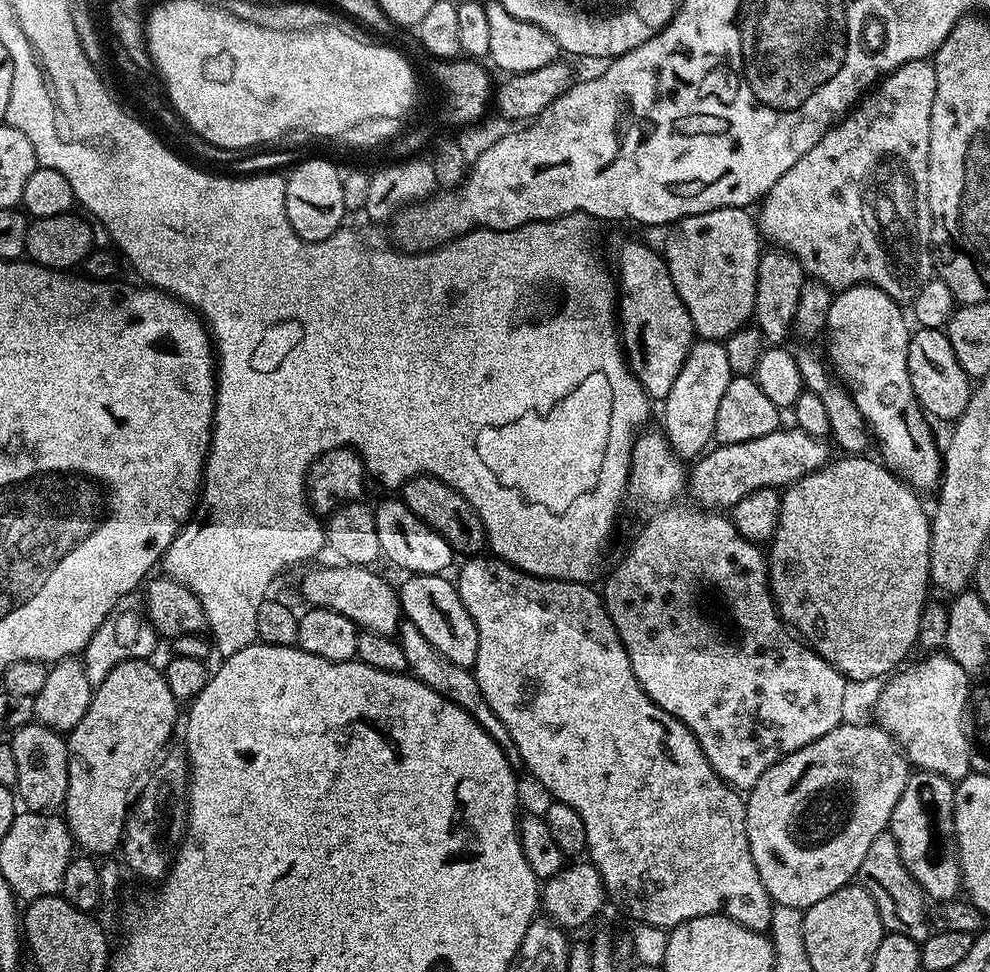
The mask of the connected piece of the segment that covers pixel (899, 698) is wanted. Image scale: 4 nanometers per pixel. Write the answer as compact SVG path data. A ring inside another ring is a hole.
M936 650L926 656L913 668L905 667L897 671L885 683L874 716L879 727L889 732L900 745L913 769L937 772L947 780L959 782L970 771L968 743L964 733L970 672L958 666L958 662L954 662L954 658L943 651Z

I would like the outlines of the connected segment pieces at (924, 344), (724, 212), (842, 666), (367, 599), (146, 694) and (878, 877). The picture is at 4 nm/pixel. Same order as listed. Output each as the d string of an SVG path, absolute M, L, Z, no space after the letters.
M917 327L908 337L908 369L910 386L925 413L932 418L937 416L940 420L957 421L970 402L974 384L962 366L958 366L958 358L954 358L947 331Z
M719 208L694 214L671 225L668 241L662 247L668 273L692 319L695 335L702 340L723 342L753 319L756 310L756 283L762 255L762 237L755 215L748 208Z
M848 454L840 458L844 460L833 459L818 471L809 472L801 480L795 480L793 484L783 489L778 526L770 541L772 549L767 549L766 552L768 582L772 589L772 599L775 601L776 611L780 613L781 620L789 628L799 633L804 643L814 649L826 663L834 666L849 680L884 678L905 663L903 660L907 658L908 651L912 647L917 647L919 619L922 618L926 601L929 599L927 596L928 588L930 589L932 525L929 513L927 511L924 513L924 504L916 497L919 495L899 476L895 476L889 468L885 468L879 459L867 460L866 457L867 455L864 454Z
M332 562L329 568L308 568L300 576L300 596L305 605L329 608L354 622L357 629L395 637L402 621L400 593L379 576L371 567Z
M148 660L122 662L114 666L110 674L106 674L101 684L95 685L89 709L66 736L69 788L66 790L62 805L62 819L68 825L68 832L77 849L93 857L104 858L112 854L115 848L117 851L121 847L124 824L128 820L130 793L138 777L145 771L144 763L156 751L159 753L165 747L163 744L171 738L172 731L176 728L176 708L178 708L178 701L174 698L174 694L170 694L170 686L166 686L163 671L159 667L155 668Z
M886 830L874 838L870 850L866 850L866 858L862 858L862 866L858 866L854 880L866 890L866 894L870 894L870 898L874 898L874 906L878 910L878 918L884 924L885 933L906 934L906 938L917 942L923 942L929 936L930 912L924 909L925 894L906 870L891 832Z

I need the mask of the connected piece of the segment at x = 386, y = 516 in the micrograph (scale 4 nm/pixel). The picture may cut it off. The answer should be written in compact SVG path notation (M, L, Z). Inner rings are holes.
M403 499L384 500L374 508L376 525L378 526L378 546L380 555L389 560L396 568L405 568L405 573L418 576L438 576L447 573L452 564L454 553L442 534L434 534L422 518L418 518L407 506Z

